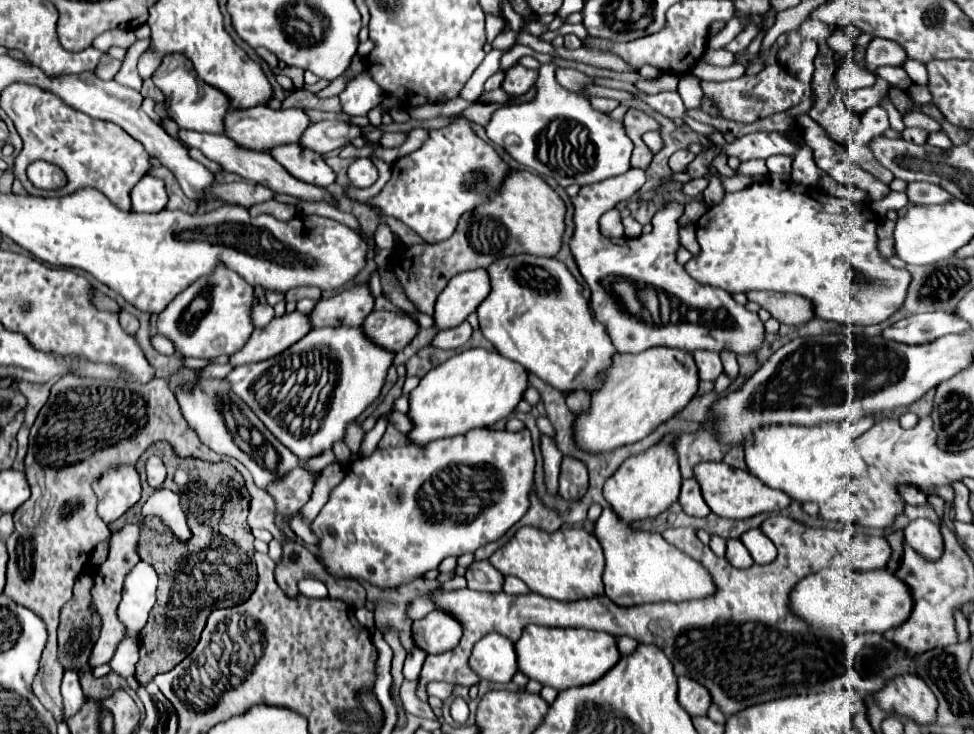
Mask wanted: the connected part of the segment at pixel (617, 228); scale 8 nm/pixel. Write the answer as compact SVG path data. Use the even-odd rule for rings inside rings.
M608 210L608 212L604 212L604 216L600 216L600 232L608 238L624 236L618 210Z

